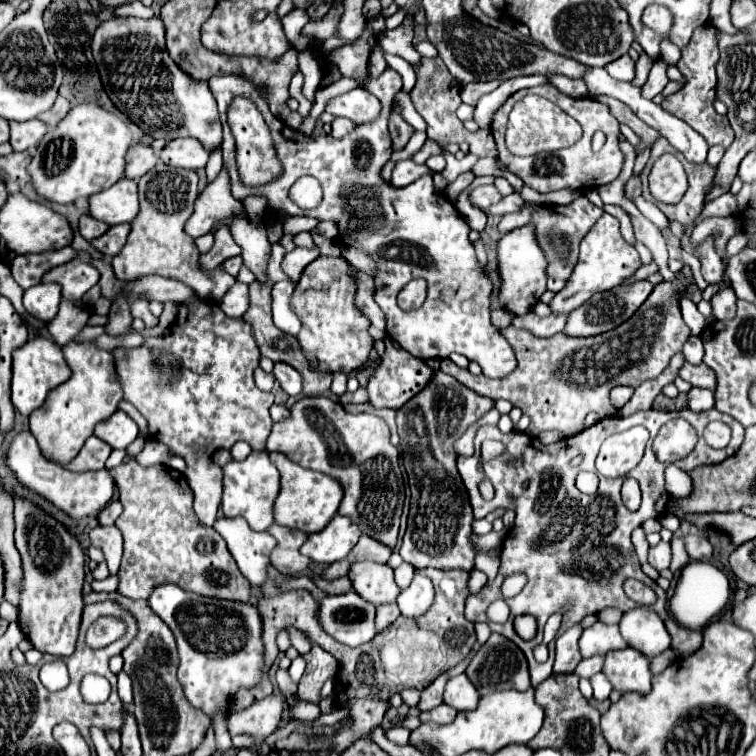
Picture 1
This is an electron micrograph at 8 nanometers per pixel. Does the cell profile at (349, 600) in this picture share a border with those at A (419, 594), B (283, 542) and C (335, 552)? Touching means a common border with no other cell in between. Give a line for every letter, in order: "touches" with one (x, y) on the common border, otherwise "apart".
A: apart
B: apart
C: apart

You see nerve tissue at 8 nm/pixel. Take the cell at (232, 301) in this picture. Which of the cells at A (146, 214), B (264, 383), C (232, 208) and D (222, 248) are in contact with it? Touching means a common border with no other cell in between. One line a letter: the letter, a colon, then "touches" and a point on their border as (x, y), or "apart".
A: touches (226, 292)
B: apart
C: apart
D: apart

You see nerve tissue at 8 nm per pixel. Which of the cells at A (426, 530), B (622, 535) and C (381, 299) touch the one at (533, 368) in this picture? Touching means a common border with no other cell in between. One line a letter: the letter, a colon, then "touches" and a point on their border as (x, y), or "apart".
A: touches (466, 386)
B: touches (573, 434)
C: touches (514, 356)

